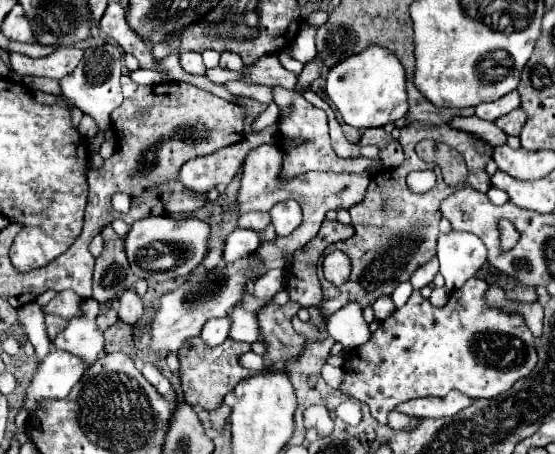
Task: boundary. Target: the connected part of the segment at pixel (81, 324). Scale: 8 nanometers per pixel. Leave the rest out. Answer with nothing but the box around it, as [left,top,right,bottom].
[54,300,104,366]

